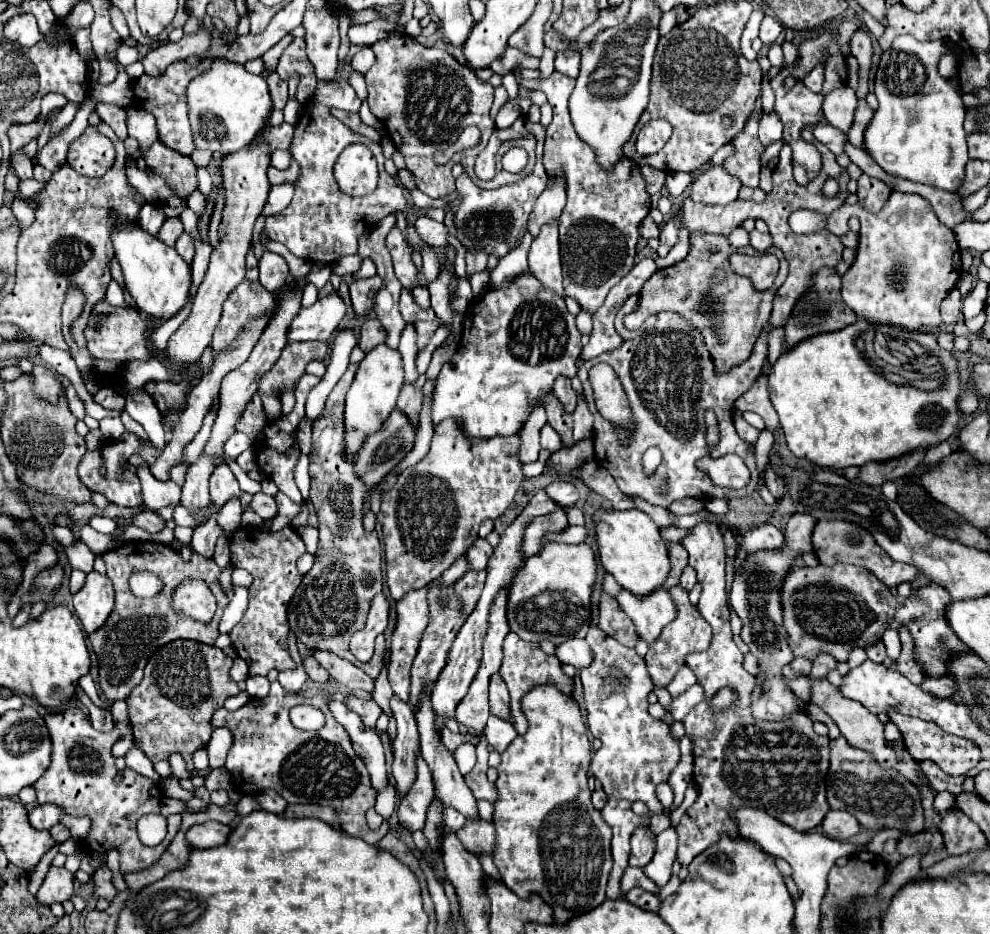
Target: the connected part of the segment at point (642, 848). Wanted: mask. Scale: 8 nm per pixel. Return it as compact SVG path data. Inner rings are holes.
M639 828L631 838L629 866L643 868L651 862L653 854L655 854L655 834L651 834L647 828Z

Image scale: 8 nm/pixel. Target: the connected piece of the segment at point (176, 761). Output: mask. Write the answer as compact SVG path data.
M173 754L173 756L169 756L169 762L171 762L171 768L173 768L175 778L189 778L189 772L185 770L185 762L181 760L181 756Z

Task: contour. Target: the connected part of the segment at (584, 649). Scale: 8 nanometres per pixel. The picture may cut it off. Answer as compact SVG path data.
M575 636L569 638L567 642L559 644L555 648L555 656L559 658L559 662L571 664L575 668L585 668L593 660L593 652L587 646L587 642L583 638L575 638Z

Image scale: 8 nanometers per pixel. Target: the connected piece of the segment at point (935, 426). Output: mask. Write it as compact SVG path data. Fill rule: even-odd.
M863 318L843 330L811 336L785 350L771 366L767 388L771 404L779 414L789 450L799 458L807 458L809 462L831 470L863 466L871 460L891 460L915 448L937 446L955 434L959 422L955 404L961 396L959 374L953 358L945 350L939 350L935 336L909 332L895 326L871 324ZM921 380L935 382L931 392L915 386Z

